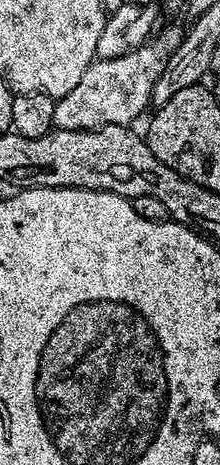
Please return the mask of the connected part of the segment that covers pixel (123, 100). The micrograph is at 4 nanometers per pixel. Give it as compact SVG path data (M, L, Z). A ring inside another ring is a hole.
M170 26L160 36L158 34L153 40L144 42L138 48L134 48L122 56L96 58L90 64L90 68L86 68L82 80L78 80L78 85L70 88L70 92L66 92L66 96L56 99L53 127L58 130L100 130L104 126L132 126L135 118L144 109L149 109L154 84L158 80L158 76L162 76L164 65L178 48L181 37L182 30L176 26Z

